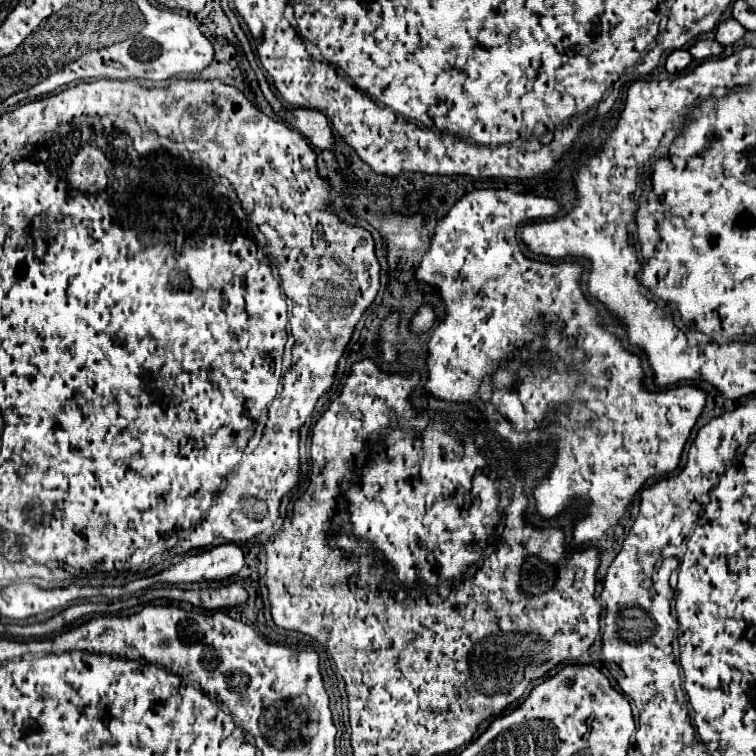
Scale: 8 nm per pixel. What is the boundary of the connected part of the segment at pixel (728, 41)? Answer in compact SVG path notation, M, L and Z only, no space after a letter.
M731 18L731 20L725 20L717 26L717 38L715 40L721 46L733 46L743 38L743 34L745 34L743 26Z

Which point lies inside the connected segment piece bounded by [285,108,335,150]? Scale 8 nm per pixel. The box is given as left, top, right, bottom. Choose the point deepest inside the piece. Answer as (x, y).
(314, 126)

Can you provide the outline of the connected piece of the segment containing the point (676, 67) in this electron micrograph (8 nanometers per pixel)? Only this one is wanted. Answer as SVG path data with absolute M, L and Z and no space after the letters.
M675 50L675 52L671 52L669 58L667 58L667 72L669 72L669 74L679 74L679 72L683 72L689 64L691 64L691 54L687 54L687 50Z

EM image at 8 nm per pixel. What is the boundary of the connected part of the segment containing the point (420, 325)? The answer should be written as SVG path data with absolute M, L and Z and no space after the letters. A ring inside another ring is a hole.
M423 306L423 308L419 308L417 316L413 318L411 328L413 328L415 332L427 332L427 330L433 326L433 320L435 320L433 308L431 308L431 306Z

